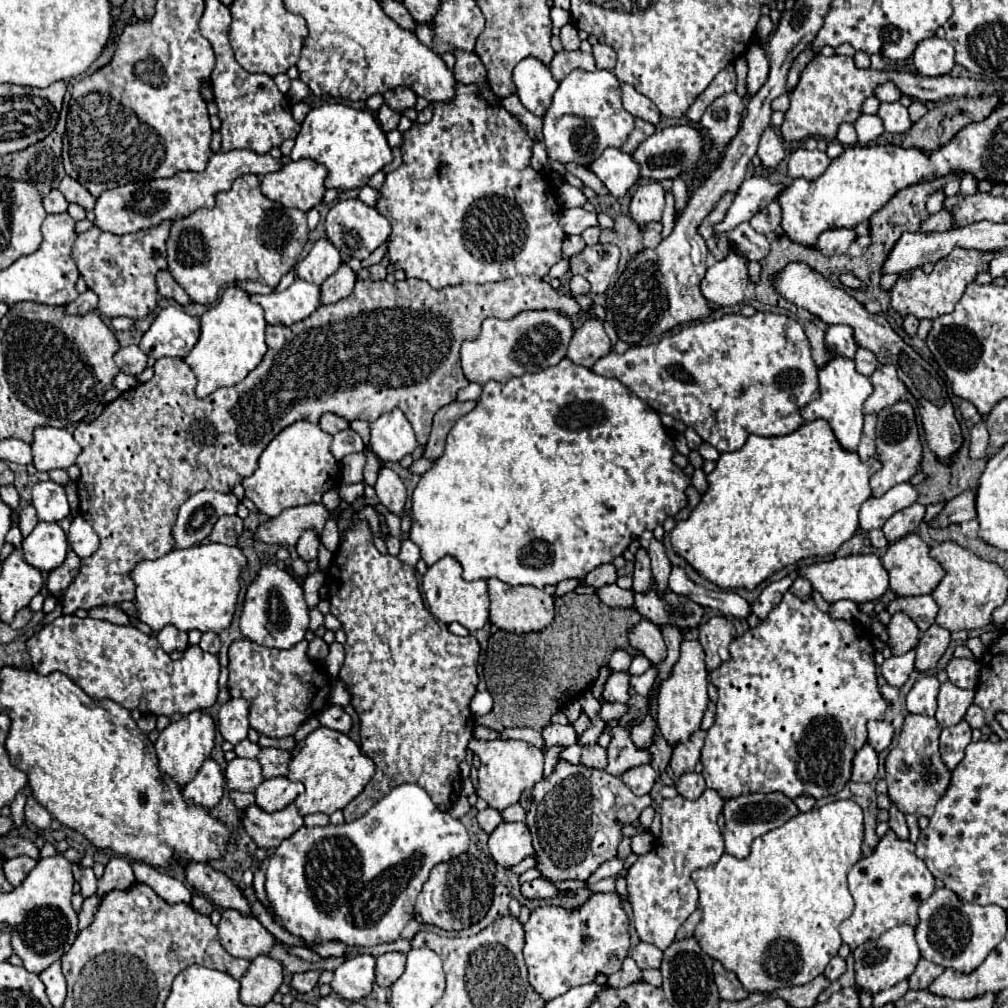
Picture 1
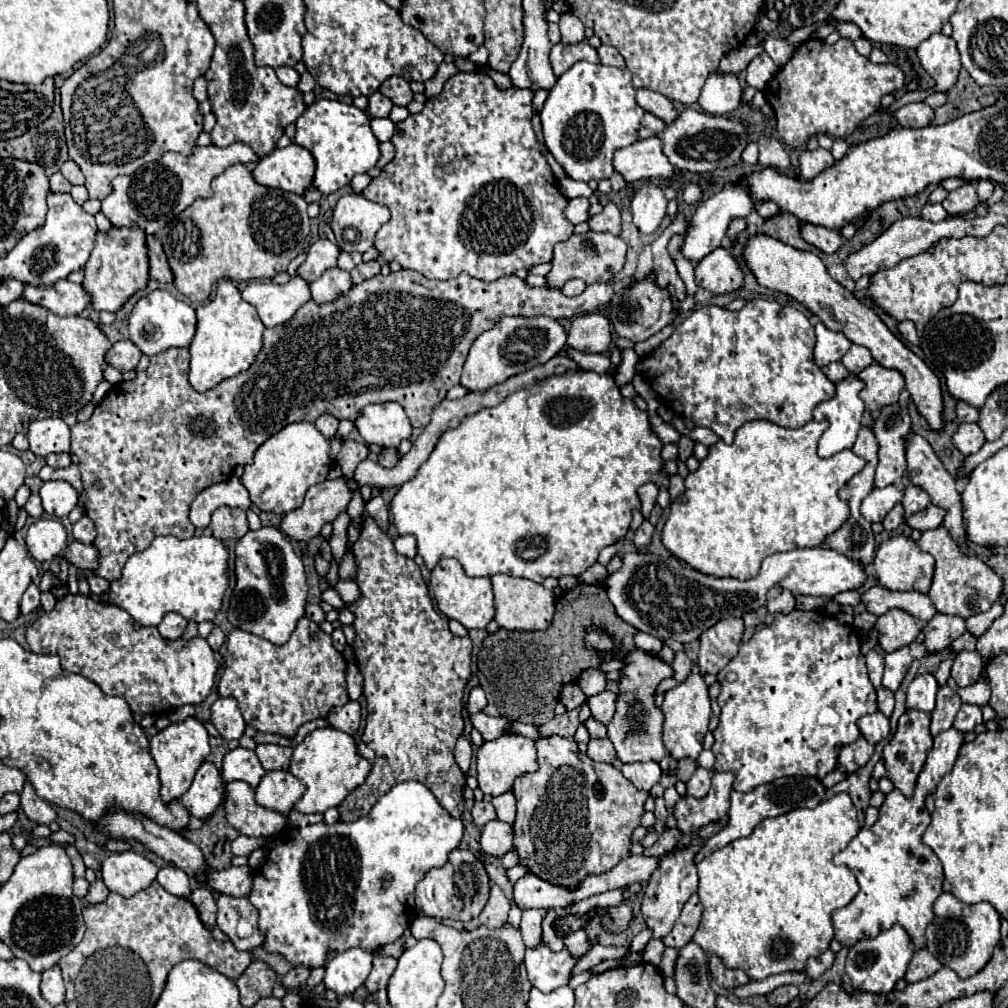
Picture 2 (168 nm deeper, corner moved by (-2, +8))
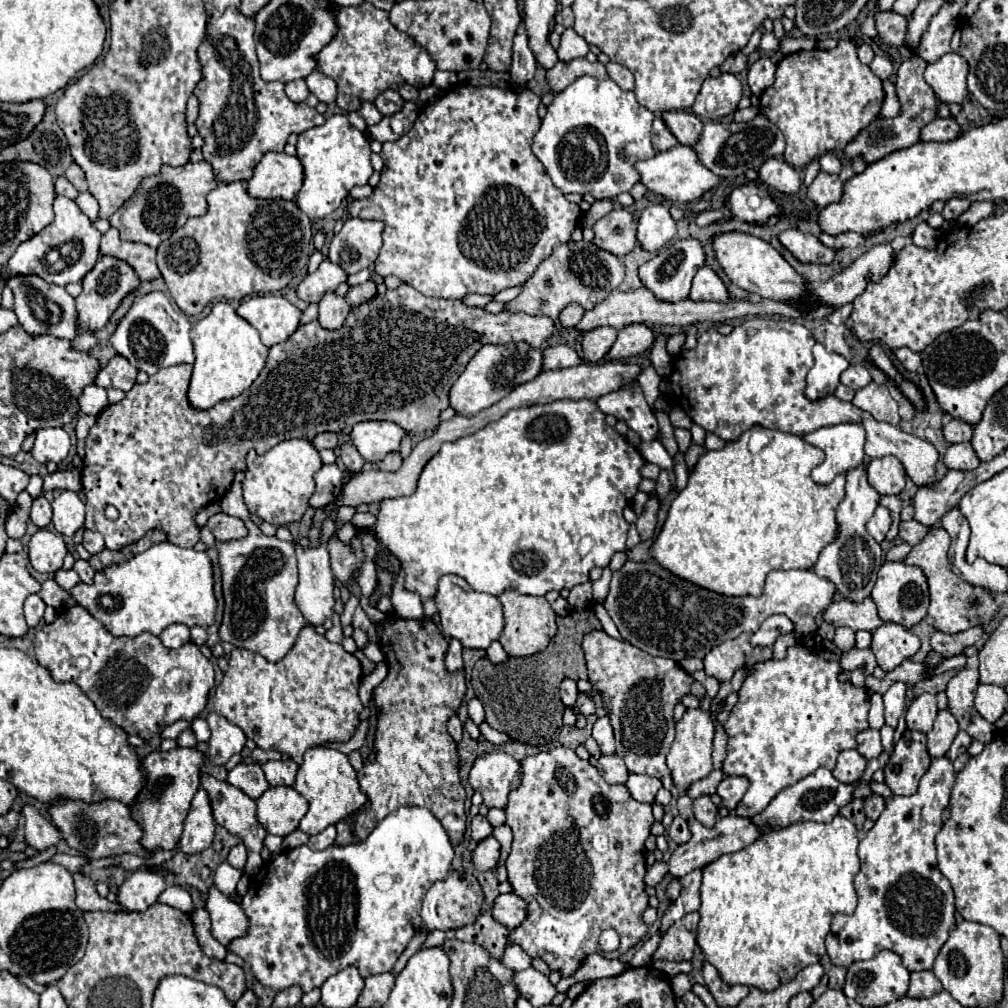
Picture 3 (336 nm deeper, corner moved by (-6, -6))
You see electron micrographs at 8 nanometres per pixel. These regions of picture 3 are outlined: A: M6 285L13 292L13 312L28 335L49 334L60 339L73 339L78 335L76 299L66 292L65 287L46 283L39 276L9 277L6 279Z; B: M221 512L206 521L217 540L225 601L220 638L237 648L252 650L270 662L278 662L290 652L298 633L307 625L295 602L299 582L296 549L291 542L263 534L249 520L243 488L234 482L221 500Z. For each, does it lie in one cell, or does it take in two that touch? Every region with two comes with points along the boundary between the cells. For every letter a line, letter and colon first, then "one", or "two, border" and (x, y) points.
A: one
B: two, border (221, 511), (239, 517), (245, 524), (247, 534), (239, 539), (217, 542)

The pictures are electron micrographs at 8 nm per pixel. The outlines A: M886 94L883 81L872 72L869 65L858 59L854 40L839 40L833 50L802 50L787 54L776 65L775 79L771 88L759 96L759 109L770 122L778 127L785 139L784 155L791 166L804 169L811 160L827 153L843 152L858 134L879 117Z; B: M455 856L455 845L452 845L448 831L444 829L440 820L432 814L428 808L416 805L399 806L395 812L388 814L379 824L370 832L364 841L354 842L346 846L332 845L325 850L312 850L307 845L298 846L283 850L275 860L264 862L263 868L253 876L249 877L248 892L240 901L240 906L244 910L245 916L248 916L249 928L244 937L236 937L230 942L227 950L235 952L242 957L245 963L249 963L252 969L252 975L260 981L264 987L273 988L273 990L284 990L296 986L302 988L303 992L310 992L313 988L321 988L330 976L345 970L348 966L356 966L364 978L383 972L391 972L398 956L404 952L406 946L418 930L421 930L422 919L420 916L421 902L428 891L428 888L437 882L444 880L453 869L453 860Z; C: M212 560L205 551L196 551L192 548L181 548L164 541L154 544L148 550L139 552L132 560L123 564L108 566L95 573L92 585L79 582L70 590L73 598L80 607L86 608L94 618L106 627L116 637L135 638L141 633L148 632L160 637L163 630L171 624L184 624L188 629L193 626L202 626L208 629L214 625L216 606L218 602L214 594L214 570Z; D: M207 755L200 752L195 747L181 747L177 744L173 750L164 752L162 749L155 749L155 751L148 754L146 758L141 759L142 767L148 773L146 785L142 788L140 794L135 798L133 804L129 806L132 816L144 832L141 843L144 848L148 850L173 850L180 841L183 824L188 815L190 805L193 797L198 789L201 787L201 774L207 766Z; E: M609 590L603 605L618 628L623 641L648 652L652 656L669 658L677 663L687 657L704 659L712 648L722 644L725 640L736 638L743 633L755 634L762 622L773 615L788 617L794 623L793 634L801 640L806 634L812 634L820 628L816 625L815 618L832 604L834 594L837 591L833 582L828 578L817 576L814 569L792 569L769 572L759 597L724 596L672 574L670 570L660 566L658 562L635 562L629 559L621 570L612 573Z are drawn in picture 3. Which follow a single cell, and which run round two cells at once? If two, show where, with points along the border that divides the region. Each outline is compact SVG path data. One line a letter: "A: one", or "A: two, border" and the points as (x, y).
A: one
B: one
C: one
D: one
E: one

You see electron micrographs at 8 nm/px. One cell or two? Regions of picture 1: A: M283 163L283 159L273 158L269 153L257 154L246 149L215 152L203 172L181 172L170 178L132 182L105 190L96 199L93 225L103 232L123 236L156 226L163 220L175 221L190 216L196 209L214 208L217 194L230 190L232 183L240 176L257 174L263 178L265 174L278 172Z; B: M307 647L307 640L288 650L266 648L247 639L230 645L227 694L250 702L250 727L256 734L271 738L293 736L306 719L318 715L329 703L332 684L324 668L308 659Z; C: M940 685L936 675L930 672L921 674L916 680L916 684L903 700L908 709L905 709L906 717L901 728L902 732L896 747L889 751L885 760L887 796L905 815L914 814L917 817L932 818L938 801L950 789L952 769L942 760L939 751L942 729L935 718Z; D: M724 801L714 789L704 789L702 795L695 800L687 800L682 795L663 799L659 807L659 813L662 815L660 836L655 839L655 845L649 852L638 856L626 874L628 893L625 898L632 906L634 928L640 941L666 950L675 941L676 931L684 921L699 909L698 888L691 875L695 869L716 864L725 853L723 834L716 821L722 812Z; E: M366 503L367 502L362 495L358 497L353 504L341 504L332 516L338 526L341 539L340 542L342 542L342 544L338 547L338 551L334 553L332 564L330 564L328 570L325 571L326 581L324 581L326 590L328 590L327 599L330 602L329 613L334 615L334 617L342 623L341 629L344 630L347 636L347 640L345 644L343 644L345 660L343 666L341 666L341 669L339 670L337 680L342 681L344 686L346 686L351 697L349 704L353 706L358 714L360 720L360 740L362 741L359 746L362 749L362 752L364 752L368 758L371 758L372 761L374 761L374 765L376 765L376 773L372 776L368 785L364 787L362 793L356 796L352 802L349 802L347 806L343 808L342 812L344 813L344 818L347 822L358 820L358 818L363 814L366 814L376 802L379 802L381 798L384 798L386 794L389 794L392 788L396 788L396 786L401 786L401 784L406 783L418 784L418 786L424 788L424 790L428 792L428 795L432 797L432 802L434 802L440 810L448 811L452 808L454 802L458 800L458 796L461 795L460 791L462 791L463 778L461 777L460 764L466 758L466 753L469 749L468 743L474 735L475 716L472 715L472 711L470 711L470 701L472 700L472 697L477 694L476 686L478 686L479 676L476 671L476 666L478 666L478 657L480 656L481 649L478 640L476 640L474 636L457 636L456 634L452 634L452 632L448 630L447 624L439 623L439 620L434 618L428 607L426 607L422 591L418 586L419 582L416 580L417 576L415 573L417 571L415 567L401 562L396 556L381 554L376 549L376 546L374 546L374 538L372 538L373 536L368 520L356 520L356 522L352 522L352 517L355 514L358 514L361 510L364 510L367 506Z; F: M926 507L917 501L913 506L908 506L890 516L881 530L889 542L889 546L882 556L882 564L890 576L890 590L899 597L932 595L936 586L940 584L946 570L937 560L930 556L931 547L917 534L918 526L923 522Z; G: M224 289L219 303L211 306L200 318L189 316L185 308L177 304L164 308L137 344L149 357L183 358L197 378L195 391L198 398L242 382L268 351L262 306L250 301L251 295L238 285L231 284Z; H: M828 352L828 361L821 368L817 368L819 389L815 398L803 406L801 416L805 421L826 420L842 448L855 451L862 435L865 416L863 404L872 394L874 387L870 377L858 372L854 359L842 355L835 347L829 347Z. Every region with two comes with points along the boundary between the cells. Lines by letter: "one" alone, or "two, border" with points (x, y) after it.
A: one
B: one
C: two, border (906, 713), (920, 713), (934, 717)
D: one
E: one
F: two, border (916, 532), (912, 531), (889, 544)
G: two, border (199, 318), (200, 333), (185, 358)
H: one

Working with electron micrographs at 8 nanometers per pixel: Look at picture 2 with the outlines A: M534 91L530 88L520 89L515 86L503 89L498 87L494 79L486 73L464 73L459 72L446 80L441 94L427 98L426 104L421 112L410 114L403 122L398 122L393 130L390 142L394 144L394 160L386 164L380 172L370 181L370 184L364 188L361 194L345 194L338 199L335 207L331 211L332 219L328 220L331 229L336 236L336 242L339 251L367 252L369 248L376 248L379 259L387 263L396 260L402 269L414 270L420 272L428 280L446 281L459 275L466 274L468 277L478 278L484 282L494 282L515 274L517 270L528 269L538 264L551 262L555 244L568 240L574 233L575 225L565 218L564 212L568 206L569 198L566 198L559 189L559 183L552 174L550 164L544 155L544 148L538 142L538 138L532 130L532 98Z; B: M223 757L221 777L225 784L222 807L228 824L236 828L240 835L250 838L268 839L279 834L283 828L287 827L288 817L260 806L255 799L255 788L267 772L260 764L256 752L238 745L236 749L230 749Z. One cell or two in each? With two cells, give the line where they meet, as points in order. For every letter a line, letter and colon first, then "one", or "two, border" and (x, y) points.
A: two, border (360, 195), (383, 204), (389, 210), (389, 218), (375, 233), (373, 246)
B: two, border (224, 782), (240, 779), (254, 789)

